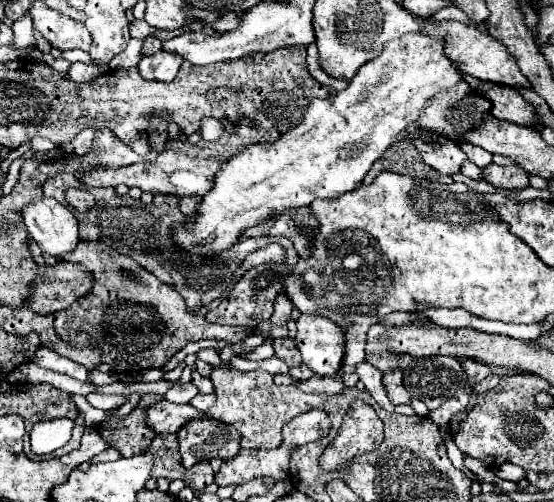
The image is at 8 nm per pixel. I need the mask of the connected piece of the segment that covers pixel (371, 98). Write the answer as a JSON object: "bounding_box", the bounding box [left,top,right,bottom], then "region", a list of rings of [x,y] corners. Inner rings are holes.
{"bounding_box":[172,33,490,255],"region":[[[406,33],[400,39],[386,43],[376,59],[362,65],[344,91],[338,91],[330,99],[310,101],[302,121],[282,133],[274,143],[252,143],[224,161],[214,177],[214,187],[202,197],[196,217],[186,217],[182,223],[172,225],[172,245],[178,251],[196,255],[222,253],[234,245],[246,229],[278,217],[286,209],[306,207],[314,199],[336,199],[338,195],[356,189],[374,161],[380,159],[394,141],[402,141],[408,135],[418,137],[420,127],[432,133],[448,133],[452,141],[460,143],[454,135],[476,129],[490,107],[490,101],[474,95],[462,79],[462,73],[446,59],[442,41],[430,39],[424,33]]]}

